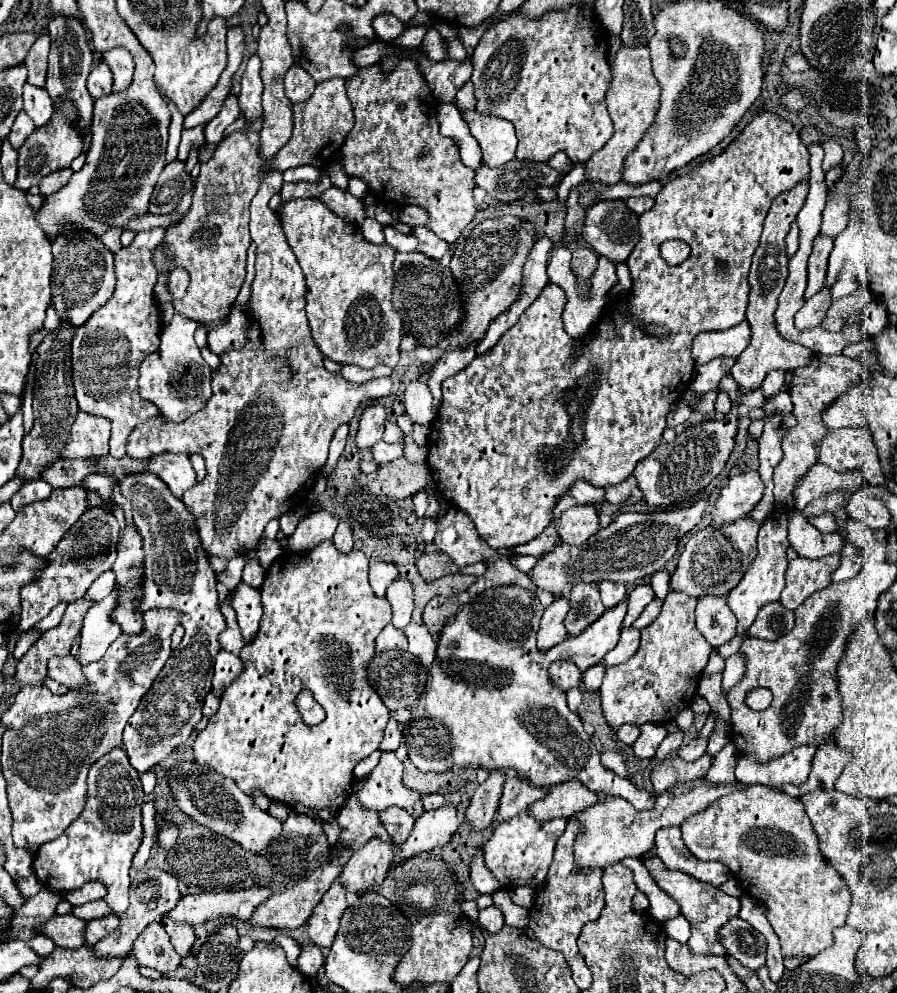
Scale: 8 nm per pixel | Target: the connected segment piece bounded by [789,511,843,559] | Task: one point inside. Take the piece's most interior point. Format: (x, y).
(804, 538)

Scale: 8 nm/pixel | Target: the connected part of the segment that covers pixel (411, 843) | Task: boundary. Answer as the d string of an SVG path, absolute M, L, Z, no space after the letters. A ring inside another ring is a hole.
M445 803L435 811L425 811L421 817L415 819L413 833L407 837L407 841L395 847L393 865L397 861L403 863L415 855L447 845L455 835L457 827L459 827L459 819L457 819L455 805Z

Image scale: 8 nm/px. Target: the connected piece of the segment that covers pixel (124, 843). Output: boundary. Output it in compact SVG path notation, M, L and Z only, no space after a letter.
M117 747L97 759L89 769L87 801L81 817L77 817L77 821L73 821L61 837L43 843L35 853L33 869L43 887L67 893L89 881L101 881L107 887L103 901L109 905L113 915L125 913L129 905L129 867L143 837L143 797L145 793L141 789L139 773L129 765L129 757L125 757L123 747Z

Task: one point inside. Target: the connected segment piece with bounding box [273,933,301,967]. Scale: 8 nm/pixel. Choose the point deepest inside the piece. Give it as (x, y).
(292, 949)

